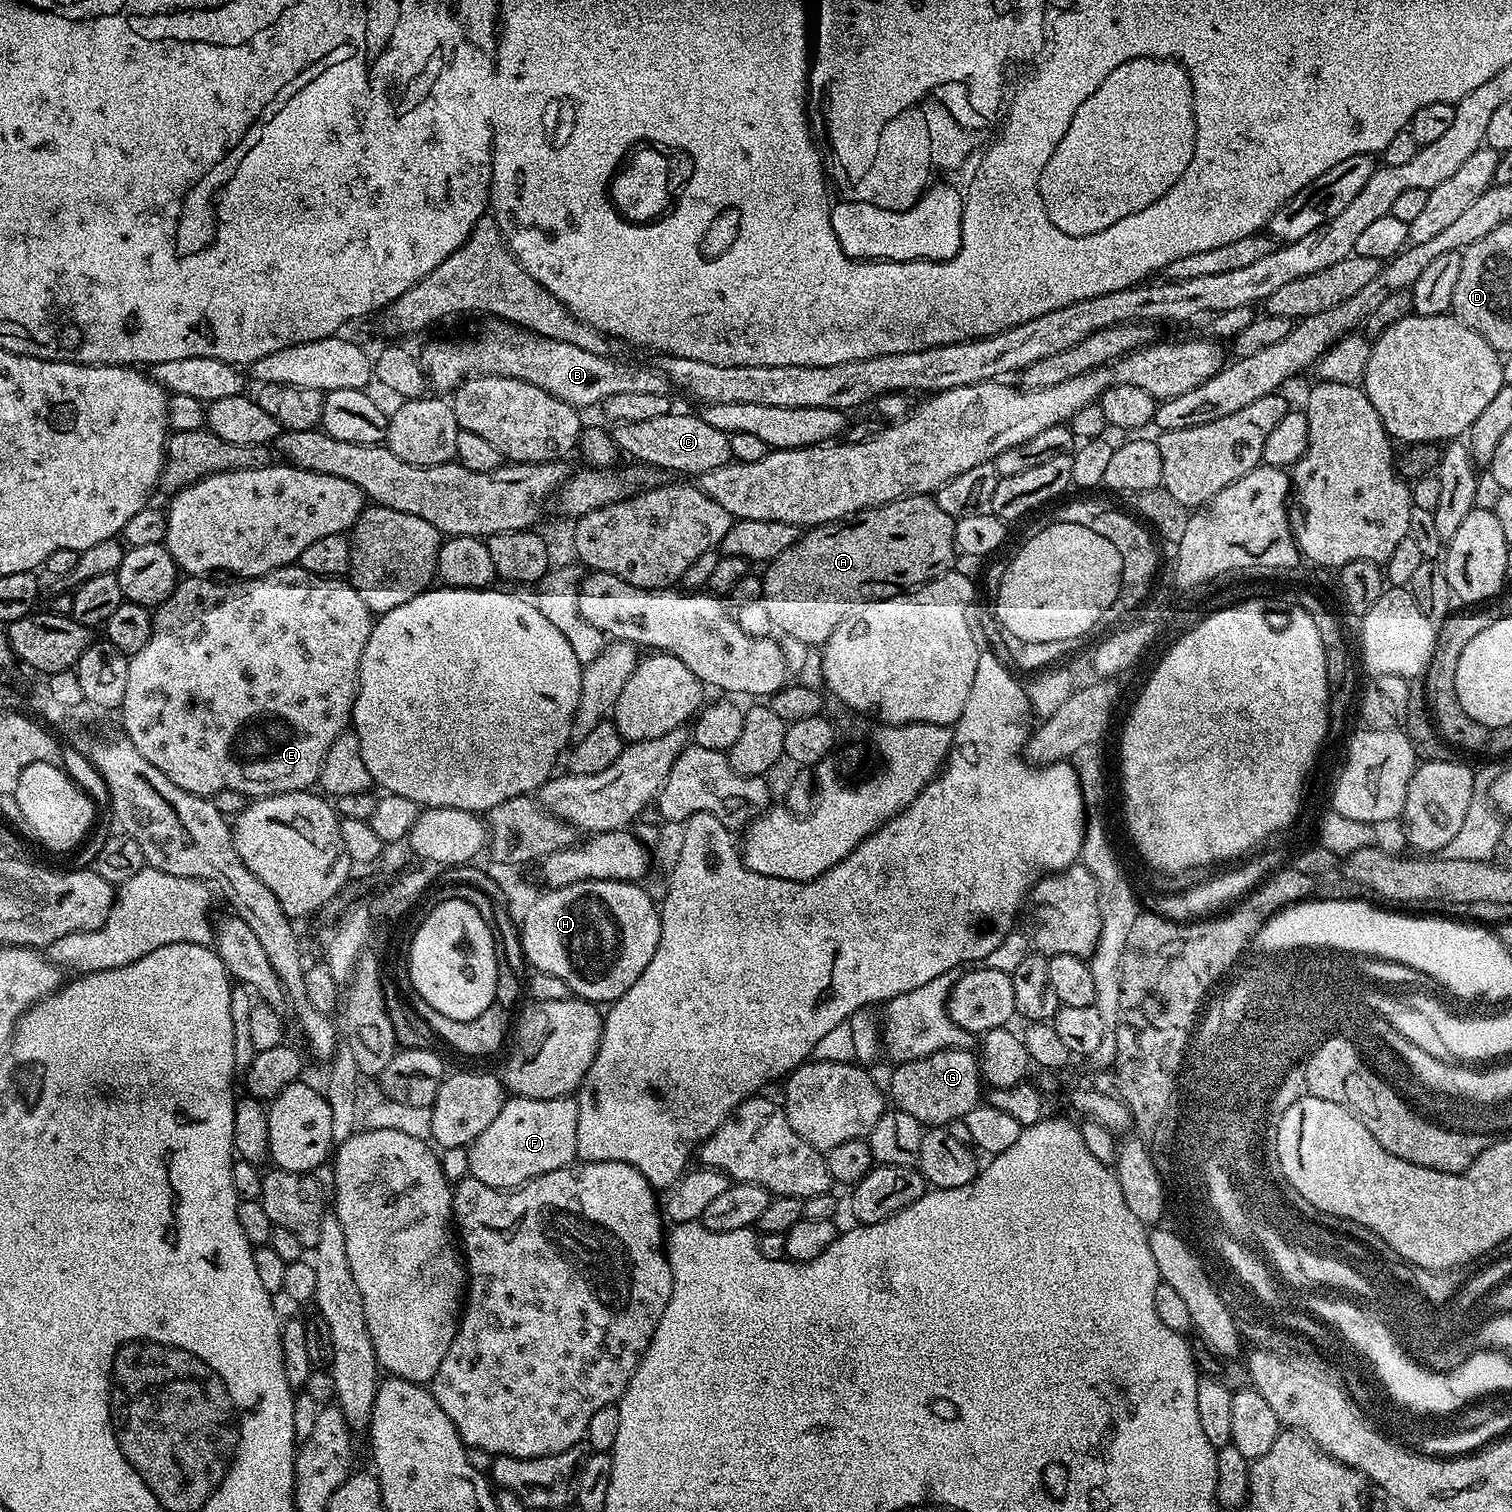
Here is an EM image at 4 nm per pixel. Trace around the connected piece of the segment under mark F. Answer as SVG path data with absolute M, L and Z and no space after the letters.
M513 1095L505 1099L494 1122L490 1122L490 1126L486 1126L486 1130L482 1130L482 1134L478 1134L478 1138L473 1140L468 1148L468 1175L491 1188L519 1188L521 1184L533 1180L536 1176L550 1174L550 1170L558 1170L573 1163L577 1159L577 1150L578 1106L575 1099L559 1096L543 1100Z

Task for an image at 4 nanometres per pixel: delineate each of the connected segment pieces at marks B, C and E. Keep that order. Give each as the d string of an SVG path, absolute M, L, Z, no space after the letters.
M492 322L473 340L436 340L419 349L420 370L429 388L436 394L451 394L472 376L505 376L530 382L554 398L562 398L578 410L603 405L610 394L662 394L669 395L670 385L666 374L654 366L636 364L631 368L622 360L611 356L590 354L582 346L558 342L538 336L518 324Z
M679 410L667 412L662 418L649 418L647 422L615 425L610 435L623 455L625 452L652 468L685 472L688 478L699 478L703 472L718 470L718 466L726 466L732 460L728 435L714 430L700 415L683 416Z
M299 566L279 568L265 576L232 578L229 584L219 584L219 579L188 576L181 579L176 589L152 612L150 638L142 650L129 659L126 674L126 698L122 698L118 709L124 723L123 735L134 742L138 754L158 766L174 786L182 786L195 796L211 798L222 790L243 792L245 797L277 796L279 792L302 792L311 789L320 779L322 762L330 742L352 724L352 707L356 701L356 690L360 679L362 650L372 633L374 614L362 602L362 594L347 579L335 576L310 574L310 570Z

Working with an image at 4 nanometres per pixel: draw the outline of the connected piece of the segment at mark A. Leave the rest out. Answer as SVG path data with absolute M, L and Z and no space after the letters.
M931 495L902 496L877 508L863 508L853 516L834 520L831 524L809 527L799 540L778 558L774 558L762 572L766 611L777 633L798 638L809 646L823 646L834 634L834 626L846 618L857 604L865 600L885 600L899 596L905 590L915 590L929 580L943 576L958 560L954 530L956 520L936 504Z

